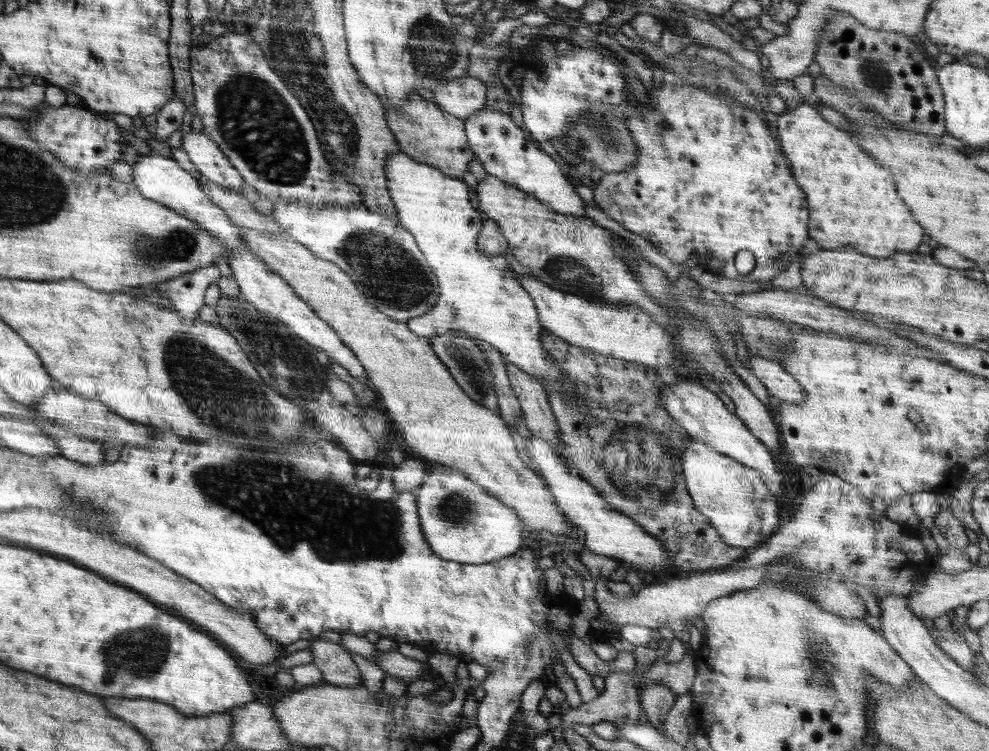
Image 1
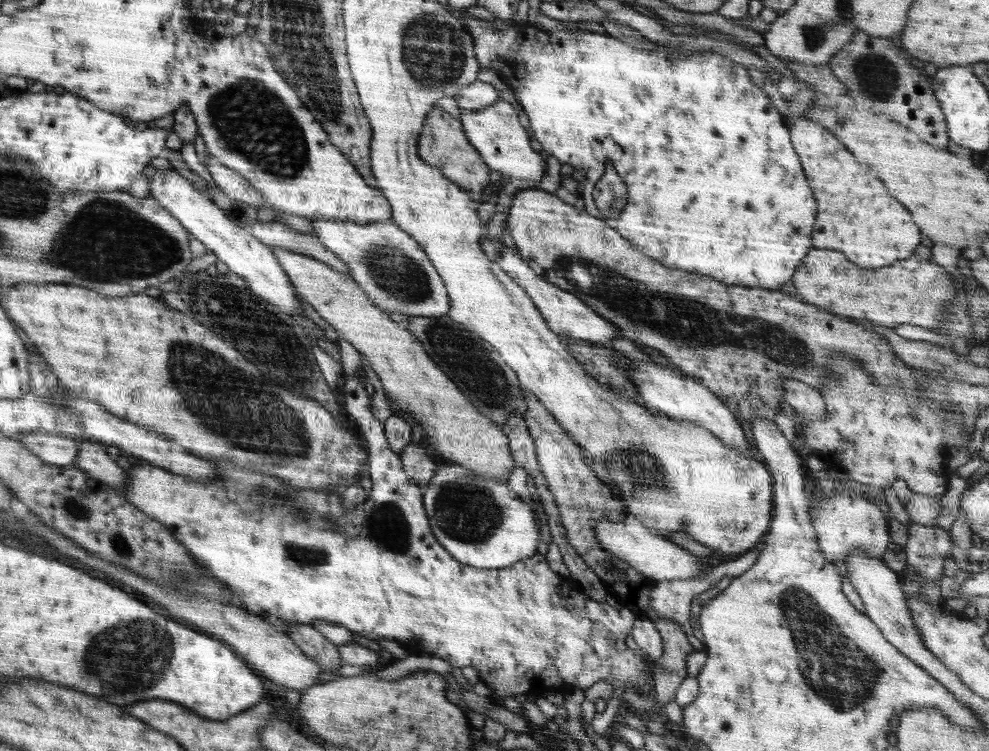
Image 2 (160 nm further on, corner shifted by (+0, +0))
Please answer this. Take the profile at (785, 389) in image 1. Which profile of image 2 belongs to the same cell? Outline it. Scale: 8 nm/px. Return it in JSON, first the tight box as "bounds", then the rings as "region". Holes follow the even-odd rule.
{"bounds":[782,378,827,421],"region":[[[789,378],[783,382],[782,388],[785,402],[809,421],[821,420],[827,416],[823,396],[808,384]]]}

